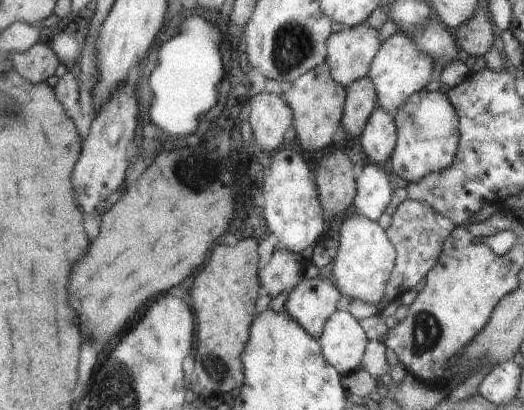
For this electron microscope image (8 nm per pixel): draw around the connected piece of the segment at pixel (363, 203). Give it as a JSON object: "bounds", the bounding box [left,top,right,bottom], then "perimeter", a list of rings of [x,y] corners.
{"bounds":[355,162,394,222],"perimeter":[[[373,162],[359,176],[355,208],[369,220],[377,222],[394,198],[389,177],[383,166]]]}

